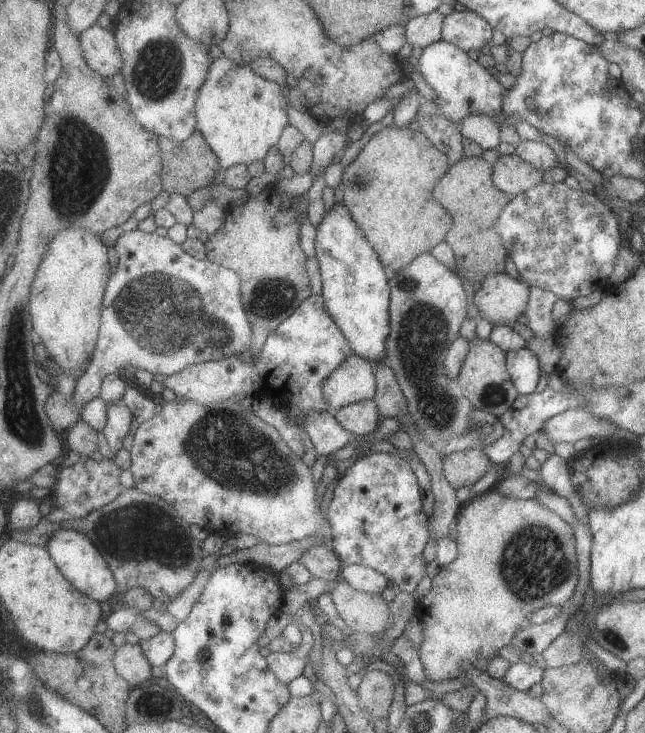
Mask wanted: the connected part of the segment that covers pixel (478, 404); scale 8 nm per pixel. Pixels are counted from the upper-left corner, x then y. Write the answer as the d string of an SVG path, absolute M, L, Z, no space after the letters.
M473 338L470 341L467 358L460 368L457 381L465 398L471 402L474 409L489 412L497 418L513 404L513 400L518 395L509 374L507 374L505 353L489 340Z

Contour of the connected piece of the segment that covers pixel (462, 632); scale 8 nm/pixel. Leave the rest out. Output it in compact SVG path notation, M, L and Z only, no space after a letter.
M489 489L470 501L466 500L460 505L456 514L456 538L454 540L457 542L457 556L450 563L440 567L439 572L432 578L429 592L421 597L416 611L417 619L423 626L423 639L416 651L423 665L425 680L430 681L439 682L461 676L461 672L463 672L461 663L470 662L471 666L475 666L477 656L481 656L487 661L492 660L495 656L498 656L497 650L503 648L503 646L508 646L511 638L515 636L518 630L530 624L527 620L531 614L548 605L562 605L566 600L571 599L571 594L575 592L575 586L577 586L577 557L572 528L555 512L541 506L535 499L513 500L501 496L499 492L495 492L493 489Z

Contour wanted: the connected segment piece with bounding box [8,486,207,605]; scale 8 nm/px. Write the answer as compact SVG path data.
M135 486L125 490L120 497L115 498L113 502L106 504L104 507L91 509L85 518L71 518L56 523L43 517L42 521L35 528L31 528L31 530L10 529L11 532L8 536L24 543L47 547L50 538L59 529L75 529L88 535L96 543L97 548L104 555L109 566L112 567L117 582L123 590L126 591L128 589L141 587L146 588L155 598L160 599L166 605L181 596L182 592L197 580L197 576L203 570L201 568L203 558L207 556L202 542L199 542L191 534L190 524L173 506L164 498L148 495L147 493L141 492Z

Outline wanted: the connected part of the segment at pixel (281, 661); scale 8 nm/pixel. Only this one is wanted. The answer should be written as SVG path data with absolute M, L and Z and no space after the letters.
M303 627L304 641L301 646L291 652L269 653L267 656L269 668L277 674L277 678L285 684L291 684L295 678L299 678L305 672L305 654L311 653L315 636L308 627Z

